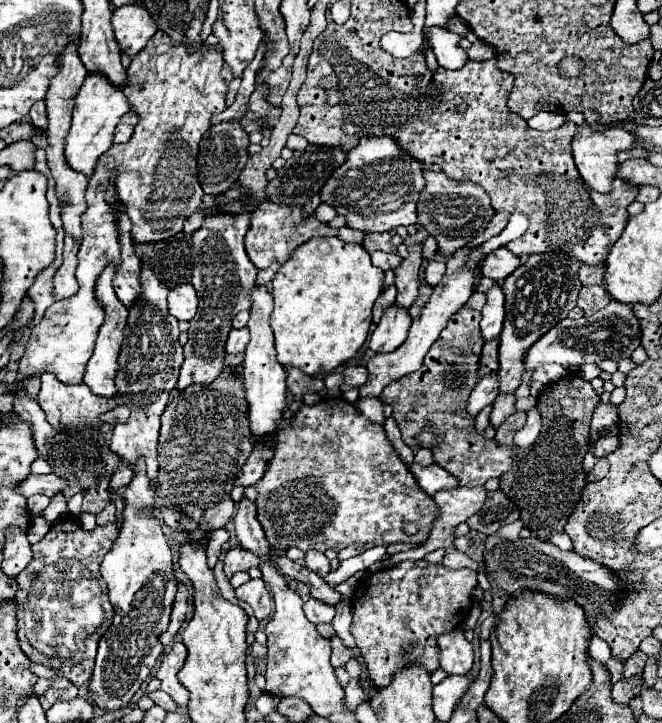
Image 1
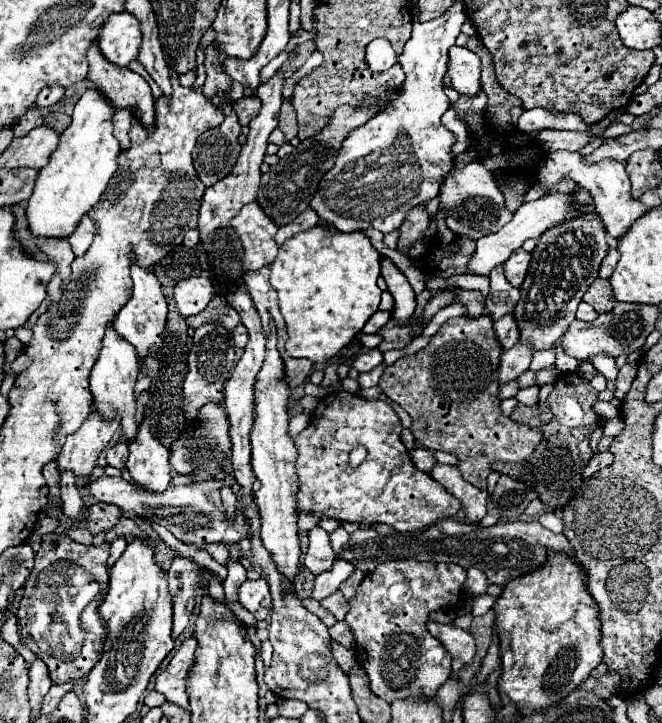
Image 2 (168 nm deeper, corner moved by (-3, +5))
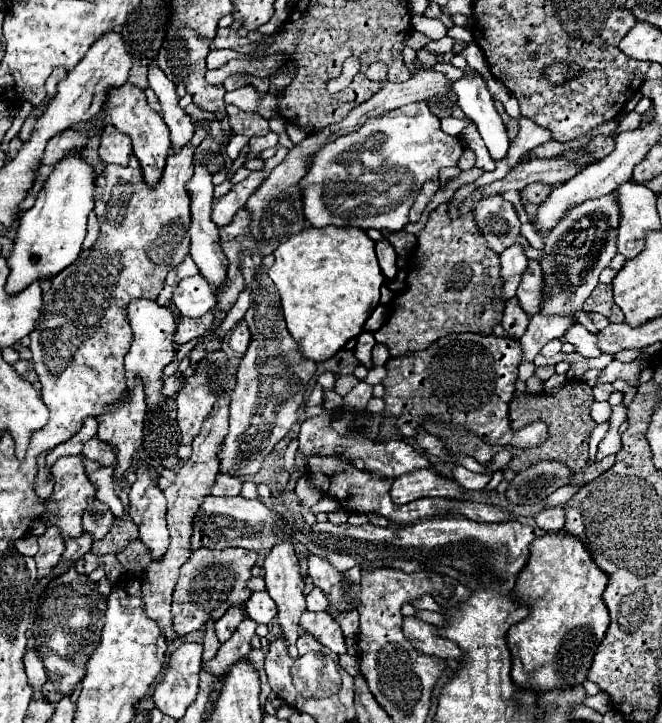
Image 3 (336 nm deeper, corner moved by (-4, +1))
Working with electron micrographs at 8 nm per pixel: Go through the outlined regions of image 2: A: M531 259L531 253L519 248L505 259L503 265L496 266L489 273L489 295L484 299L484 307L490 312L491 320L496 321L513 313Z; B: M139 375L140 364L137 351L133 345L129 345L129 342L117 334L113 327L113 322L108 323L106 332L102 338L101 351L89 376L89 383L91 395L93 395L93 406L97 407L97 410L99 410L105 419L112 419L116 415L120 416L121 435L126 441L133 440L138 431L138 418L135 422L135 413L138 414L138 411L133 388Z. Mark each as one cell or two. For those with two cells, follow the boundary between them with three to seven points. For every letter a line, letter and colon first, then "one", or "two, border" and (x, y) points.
A: two, border (502, 265), (501, 269), (504, 277), (519, 289)
B: one

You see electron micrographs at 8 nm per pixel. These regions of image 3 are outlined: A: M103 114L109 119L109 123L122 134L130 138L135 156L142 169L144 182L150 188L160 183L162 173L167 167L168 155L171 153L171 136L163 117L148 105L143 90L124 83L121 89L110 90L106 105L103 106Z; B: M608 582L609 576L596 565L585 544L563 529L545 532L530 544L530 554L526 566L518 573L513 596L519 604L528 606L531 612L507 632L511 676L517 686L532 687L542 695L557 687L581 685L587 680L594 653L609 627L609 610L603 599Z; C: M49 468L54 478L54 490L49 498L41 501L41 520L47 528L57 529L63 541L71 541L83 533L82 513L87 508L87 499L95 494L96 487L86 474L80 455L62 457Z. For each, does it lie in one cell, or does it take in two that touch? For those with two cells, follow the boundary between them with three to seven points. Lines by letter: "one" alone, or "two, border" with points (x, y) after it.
A: one
B: one
C: one

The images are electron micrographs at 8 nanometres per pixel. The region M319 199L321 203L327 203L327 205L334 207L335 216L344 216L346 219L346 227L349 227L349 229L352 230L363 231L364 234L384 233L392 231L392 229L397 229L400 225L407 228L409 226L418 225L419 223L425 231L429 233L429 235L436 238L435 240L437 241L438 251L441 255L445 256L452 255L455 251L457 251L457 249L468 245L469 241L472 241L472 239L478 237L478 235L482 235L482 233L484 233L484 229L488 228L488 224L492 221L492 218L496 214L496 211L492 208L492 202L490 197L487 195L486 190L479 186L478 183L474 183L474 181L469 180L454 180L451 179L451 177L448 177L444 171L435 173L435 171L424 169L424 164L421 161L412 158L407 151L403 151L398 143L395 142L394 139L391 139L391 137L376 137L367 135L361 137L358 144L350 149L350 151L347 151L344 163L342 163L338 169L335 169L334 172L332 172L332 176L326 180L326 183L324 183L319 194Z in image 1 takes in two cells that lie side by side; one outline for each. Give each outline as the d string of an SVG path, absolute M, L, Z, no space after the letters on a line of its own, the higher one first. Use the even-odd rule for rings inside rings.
M364 135L360 138L360 141L358 141L358 144L356 146L350 149L350 151L347 151L346 160L344 161L344 163L342 163L342 165L340 165L338 169L335 169L334 172L332 172L332 176L326 180L326 183L324 183L319 194L319 199L321 203L327 203L327 205L334 207L335 216L344 216L344 218L346 219L346 227L349 227L349 229L352 230L363 231L364 234L389 232L392 231L392 229L397 229L397 227L400 227L400 225L406 228L409 226L415 226L419 223L419 219L417 216L417 204L420 192L422 192L423 188L425 188L426 180L424 179L423 175L423 171L425 170L426 169L424 169L424 164L421 161L412 158L412 156L409 155L407 151L403 151L398 143L395 142L394 139L391 139L391 137L376 137Z
M423 171L425 188L420 192L417 204L419 224L437 241L441 255L452 255L457 249L468 245L478 235L484 233L496 214L486 190L469 180L454 180L444 171Z

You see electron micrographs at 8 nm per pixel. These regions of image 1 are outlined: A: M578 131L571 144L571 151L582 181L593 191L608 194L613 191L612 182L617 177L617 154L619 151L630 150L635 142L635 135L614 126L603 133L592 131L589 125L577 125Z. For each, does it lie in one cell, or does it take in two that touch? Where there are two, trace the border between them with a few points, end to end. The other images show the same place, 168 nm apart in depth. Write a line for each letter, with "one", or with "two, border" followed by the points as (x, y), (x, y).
A: one

